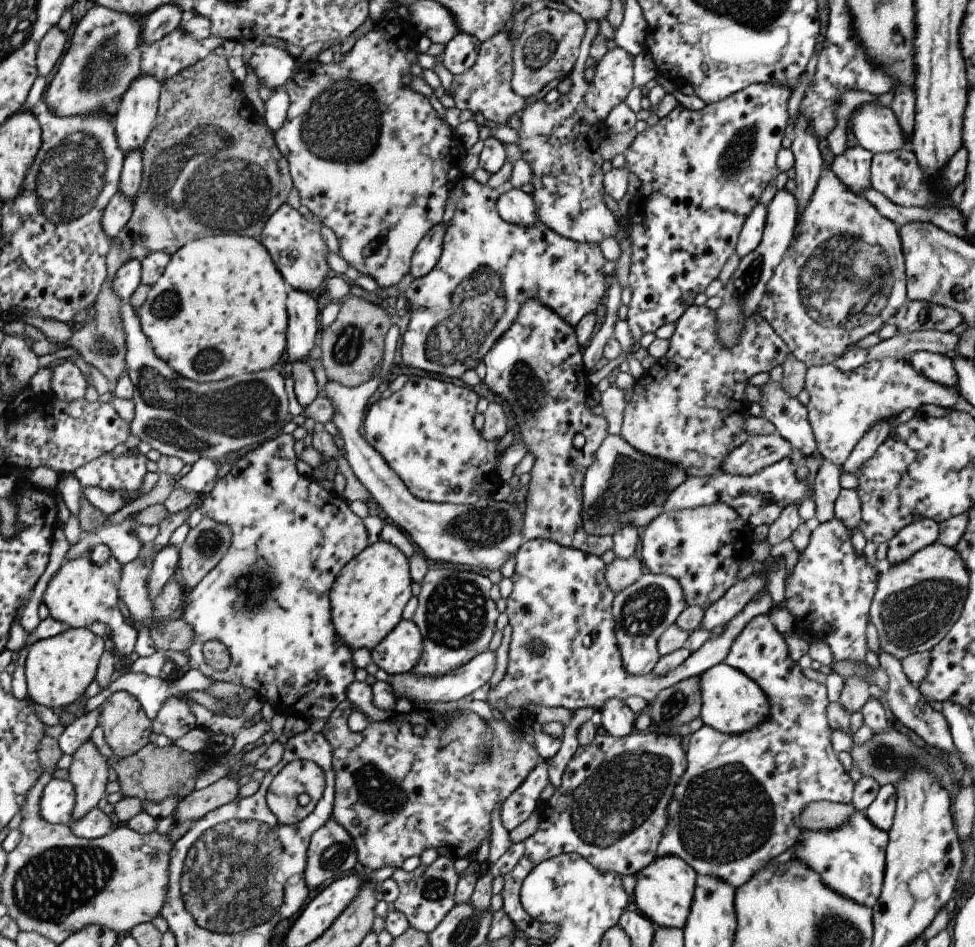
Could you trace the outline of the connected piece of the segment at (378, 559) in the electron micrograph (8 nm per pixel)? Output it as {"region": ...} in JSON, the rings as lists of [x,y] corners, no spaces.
{"region":[[[378,540],[376,544],[367,546],[358,556],[352,558],[342,568],[338,578],[334,580],[329,594],[332,624],[336,634],[340,636],[340,640],[353,651],[360,648],[366,648],[369,651],[374,650],[402,620],[402,610],[413,596],[410,587],[412,582],[409,559],[406,558],[402,550],[398,550],[389,542]]]}

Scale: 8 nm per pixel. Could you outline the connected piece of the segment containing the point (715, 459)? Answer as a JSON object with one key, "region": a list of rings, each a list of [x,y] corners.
{"region":[[[706,304],[690,306],[676,322],[666,354],[656,359],[656,364],[637,379],[624,409],[622,438],[634,450],[650,458],[682,466],[686,470],[686,478],[714,478],[724,474],[720,464],[726,454],[742,446],[751,437],[744,426],[750,416],[748,409],[751,402],[746,398],[749,379],[758,372],[770,372],[776,365],[784,364],[790,354],[784,340],[758,312],[746,320],[736,346],[724,348],[716,338],[716,312]]]}

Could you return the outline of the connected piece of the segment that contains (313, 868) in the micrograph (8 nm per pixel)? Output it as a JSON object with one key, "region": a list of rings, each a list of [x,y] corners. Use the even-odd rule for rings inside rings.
{"region":[[[333,817],[325,822],[312,834],[307,850],[306,870],[304,878],[310,890],[326,886],[340,877],[346,877],[358,869],[357,849],[354,846],[354,840],[348,834],[346,828],[342,828]]]}

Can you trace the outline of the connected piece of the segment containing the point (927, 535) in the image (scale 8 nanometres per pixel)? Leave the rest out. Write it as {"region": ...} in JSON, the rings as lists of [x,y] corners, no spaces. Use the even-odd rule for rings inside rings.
{"region":[[[920,518],[902,528],[888,541],[887,561],[889,566],[910,560],[915,552],[938,540],[939,523],[929,518]]]}

